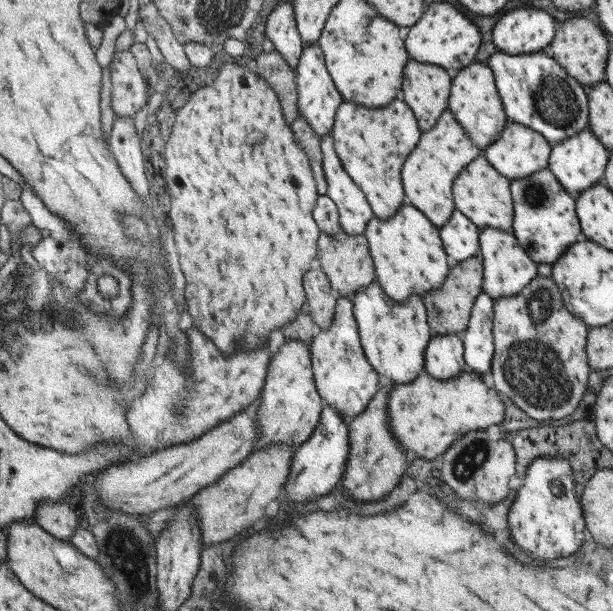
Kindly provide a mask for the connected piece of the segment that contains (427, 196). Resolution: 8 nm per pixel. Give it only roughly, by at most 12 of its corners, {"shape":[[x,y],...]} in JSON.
{"shape":[[449,110],[403,164],[407,203],[441,228],[482,151]]}

